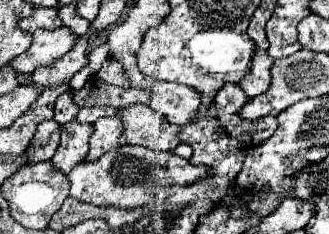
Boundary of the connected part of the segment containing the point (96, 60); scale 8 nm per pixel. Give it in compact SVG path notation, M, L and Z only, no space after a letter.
M104 43L104 45L100 45L100 47L96 47L90 55L90 63L70 81L72 85L84 85L86 83L86 79L88 77L92 77L92 75L96 75L96 71L102 67L102 63L108 59L108 45Z

